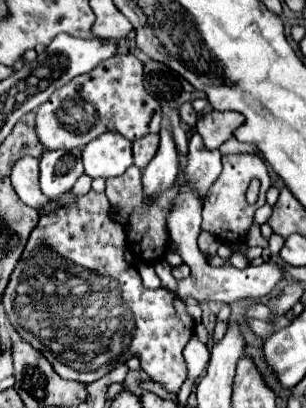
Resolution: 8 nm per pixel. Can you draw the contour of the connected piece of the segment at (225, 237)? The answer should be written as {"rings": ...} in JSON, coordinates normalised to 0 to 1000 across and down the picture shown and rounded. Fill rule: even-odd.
{"rings":[[[778,375],[778,380],[732,380],[725,385],[725,424],[719,434],[699,444],[699,453],[686,458],[673,493],[667,493],[667,561],[686,566],[693,576],[706,576],[719,591],[765,600],[765,596],[791,596],[804,586],[810,561],[824,556],[824,532],[830,517],[843,507],[856,507],[869,498],[869,468],[882,458],[882,434],[876,434],[876,414],[869,400],[850,380],[804,380],[804,375]],[[824,439],[850,439],[856,458],[850,458],[850,483],[843,498],[810,502],[797,488],[804,458]]]}

